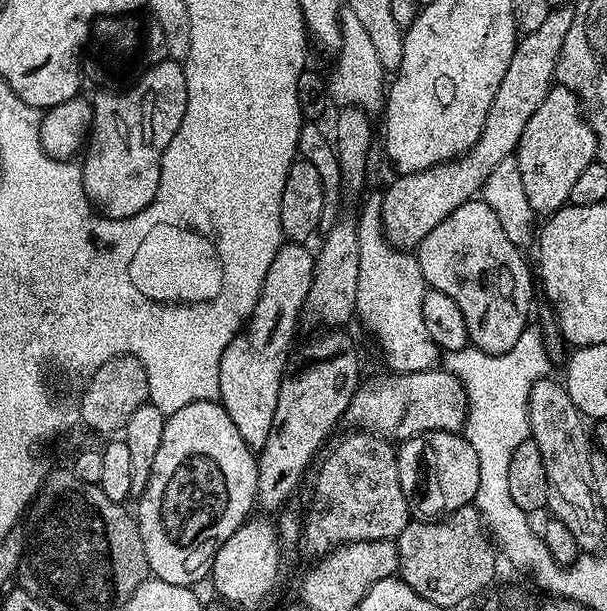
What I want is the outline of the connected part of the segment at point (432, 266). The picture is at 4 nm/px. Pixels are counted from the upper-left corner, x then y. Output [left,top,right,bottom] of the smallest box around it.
[416,203,532,353]

